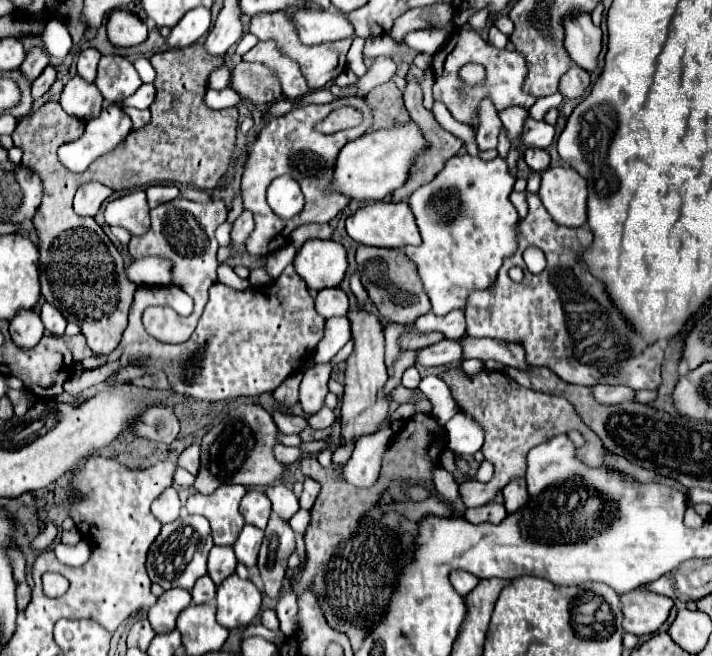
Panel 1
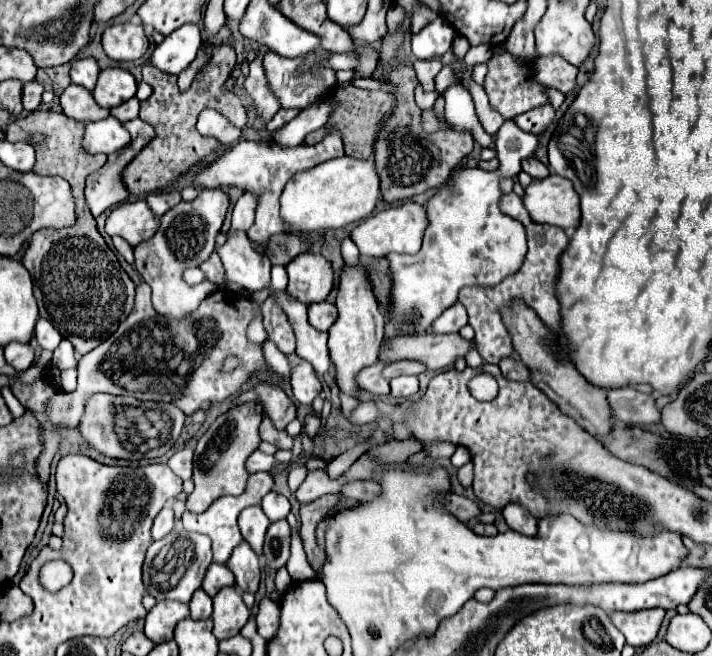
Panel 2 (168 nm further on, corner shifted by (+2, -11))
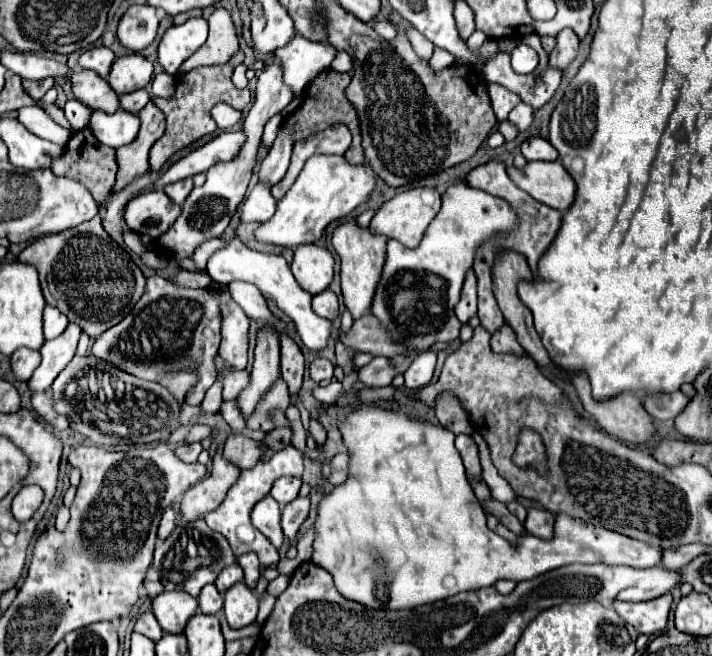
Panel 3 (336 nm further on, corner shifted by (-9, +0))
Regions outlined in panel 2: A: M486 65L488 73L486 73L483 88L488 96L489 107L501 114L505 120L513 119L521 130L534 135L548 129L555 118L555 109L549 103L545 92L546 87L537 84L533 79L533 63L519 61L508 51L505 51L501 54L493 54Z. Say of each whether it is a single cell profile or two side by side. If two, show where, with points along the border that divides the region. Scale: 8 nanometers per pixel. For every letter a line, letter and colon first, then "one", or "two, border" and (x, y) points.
A: two, border (548, 103), (532, 107), (512, 118)

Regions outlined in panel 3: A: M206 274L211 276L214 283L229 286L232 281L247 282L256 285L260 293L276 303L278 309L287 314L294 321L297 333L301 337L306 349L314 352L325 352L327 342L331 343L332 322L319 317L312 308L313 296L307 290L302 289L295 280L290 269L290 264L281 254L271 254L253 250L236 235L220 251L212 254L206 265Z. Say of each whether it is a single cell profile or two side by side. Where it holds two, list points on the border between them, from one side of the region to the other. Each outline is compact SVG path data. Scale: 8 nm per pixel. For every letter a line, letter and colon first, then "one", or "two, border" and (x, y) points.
A: one

